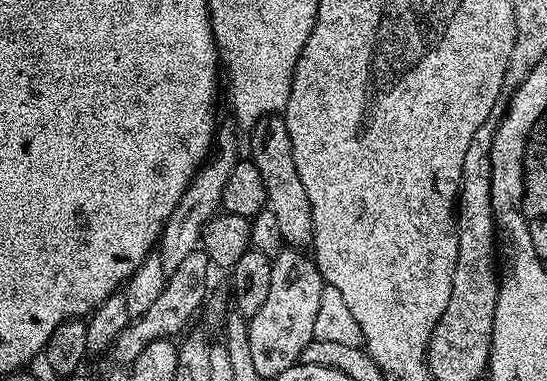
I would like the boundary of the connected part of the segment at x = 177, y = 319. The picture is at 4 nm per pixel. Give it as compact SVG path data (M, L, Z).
M198 249L190 253L190 257L186 257L186 261L182 261L182 265L178 265L178 269L167 276L164 288L155 298L154 305L150 305L150 309L146 309L146 313L142 313L140 319L129 321L122 329L122 333L118 333L110 349L110 356L112 355L113 361L116 362L113 364L131 365L138 357L138 353L146 349L146 345L159 339L172 339L185 330L183 327L198 315L210 294L208 269L210 270L210 262L205 250Z

